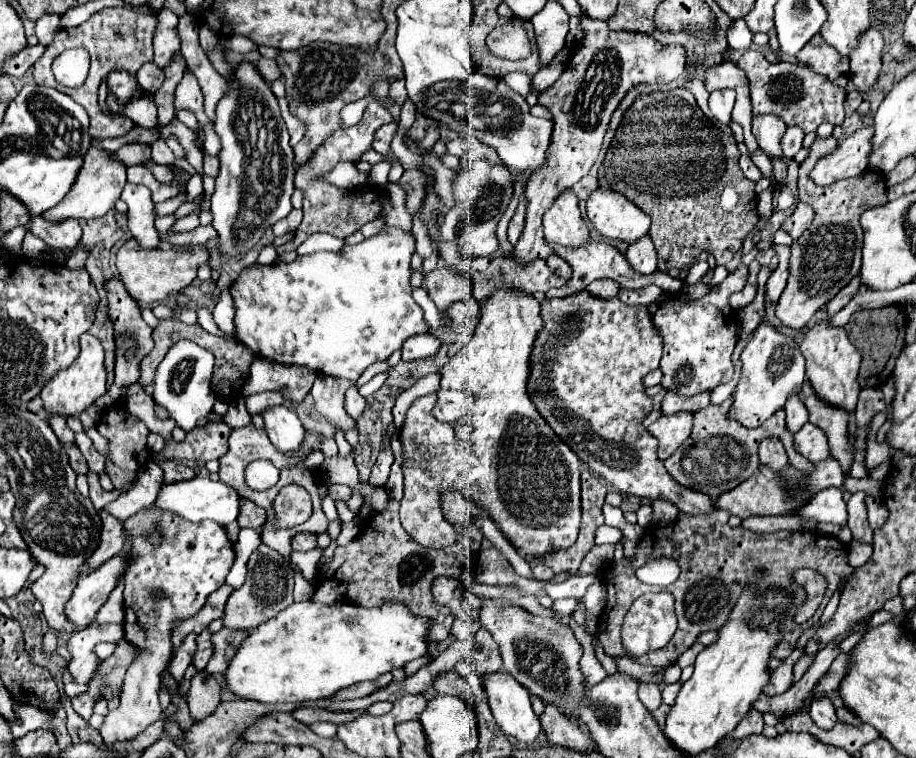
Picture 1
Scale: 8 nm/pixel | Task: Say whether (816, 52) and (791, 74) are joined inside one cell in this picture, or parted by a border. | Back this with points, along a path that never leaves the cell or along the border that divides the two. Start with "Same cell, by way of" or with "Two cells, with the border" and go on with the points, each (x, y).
Two cells, with the border (797, 63), (810, 67), (815, 73), (827, 77), (831, 83), (838, 85), (840, 88), (845, 88)

